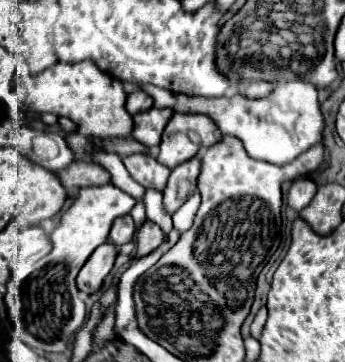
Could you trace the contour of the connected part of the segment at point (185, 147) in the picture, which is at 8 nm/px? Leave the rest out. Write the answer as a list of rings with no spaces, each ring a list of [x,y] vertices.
[[[174,114],[162,134],[158,162],[174,170],[174,166],[196,156],[200,146],[216,142],[218,128],[212,118],[206,114]]]

